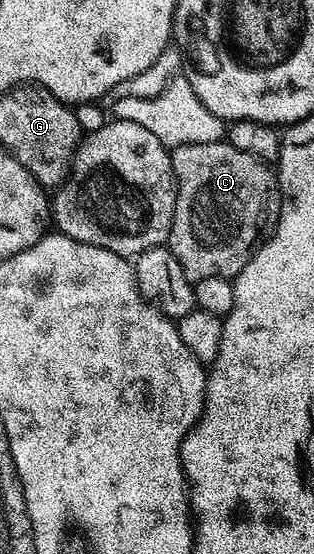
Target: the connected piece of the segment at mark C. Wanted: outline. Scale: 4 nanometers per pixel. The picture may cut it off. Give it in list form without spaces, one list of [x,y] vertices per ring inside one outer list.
[[[226,141],[212,144],[186,144],[173,147],[172,175],[176,178],[176,204],[167,248],[174,253],[182,273],[193,281],[206,277],[235,280],[236,274],[252,259],[258,244],[280,220],[280,180],[277,172],[258,157],[234,149]]]

